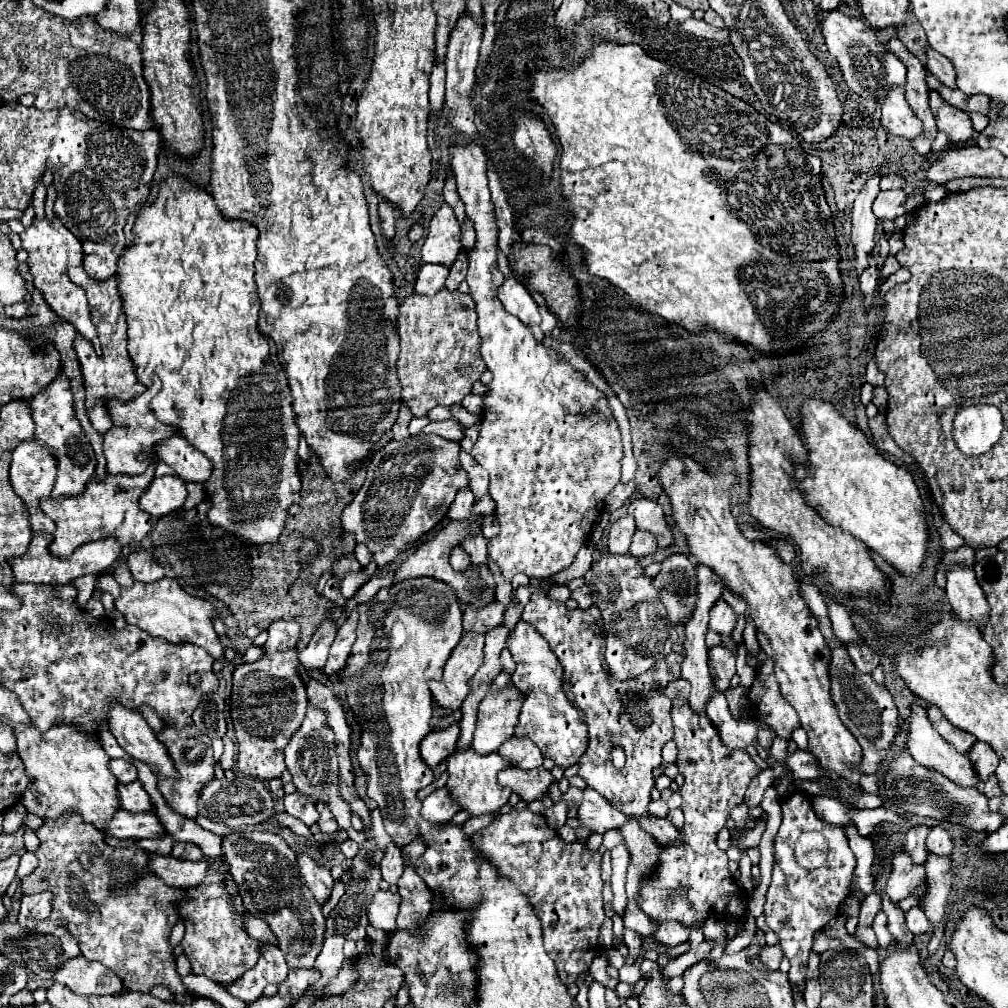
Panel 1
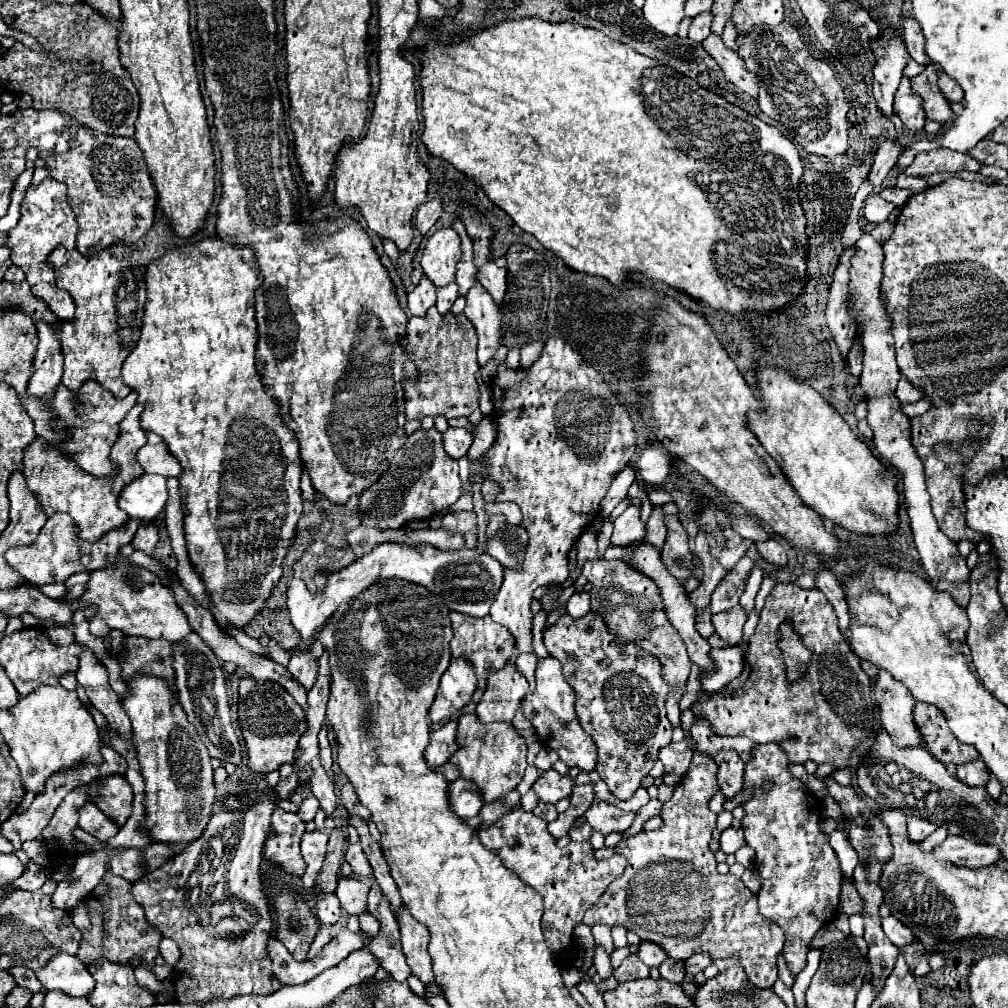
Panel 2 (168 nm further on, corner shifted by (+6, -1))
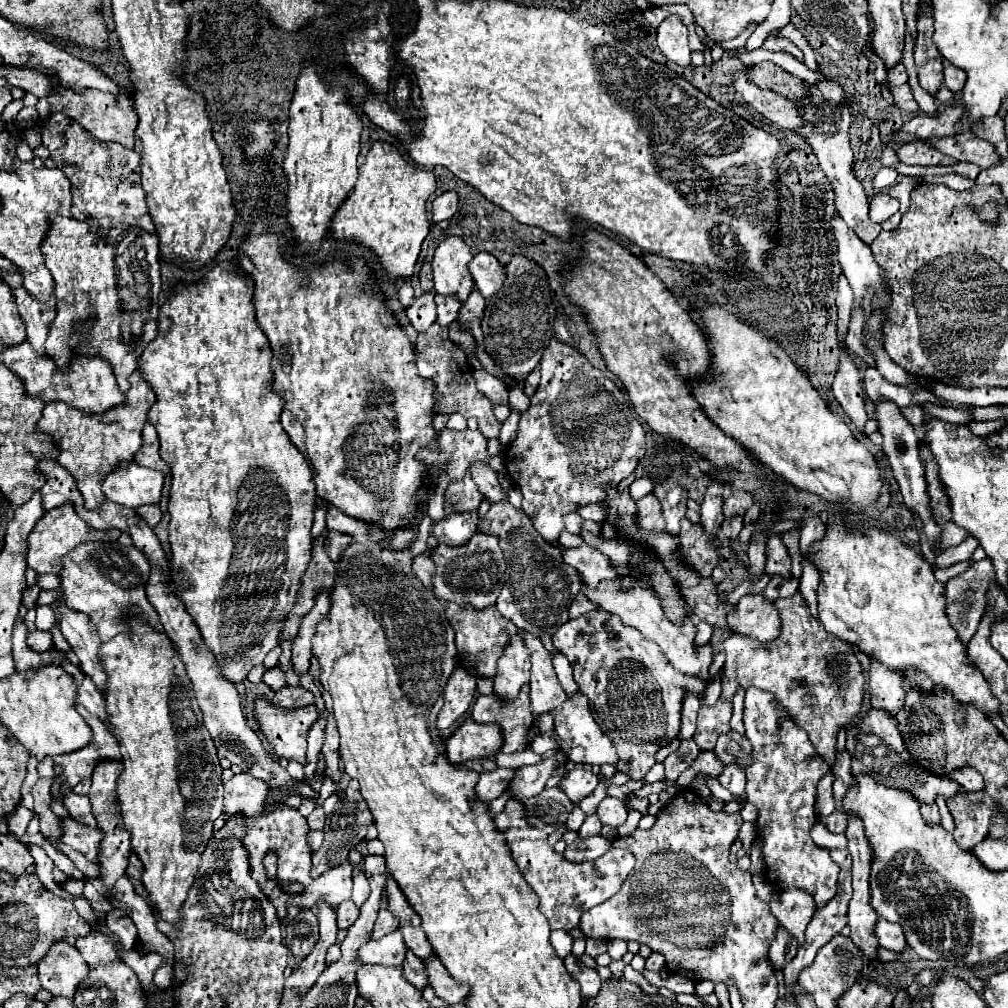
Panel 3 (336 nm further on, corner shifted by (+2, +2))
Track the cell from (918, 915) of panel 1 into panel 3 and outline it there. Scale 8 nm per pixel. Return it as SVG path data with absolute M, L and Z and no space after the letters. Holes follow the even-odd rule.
M883 917L877 919L873 935L877 937L879 947L885 947L885 949L891 949L891 951L897 951L897 953L905 951L905 947L907 947L903 931L899 929L899 923L889 923Z

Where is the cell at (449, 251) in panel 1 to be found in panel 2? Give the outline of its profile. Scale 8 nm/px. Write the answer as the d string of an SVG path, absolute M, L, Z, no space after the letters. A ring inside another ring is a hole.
M441 228L427 238L421 256L421 268L435 286L447 286L455 280L455 264L461 258L461 240L453 228Z

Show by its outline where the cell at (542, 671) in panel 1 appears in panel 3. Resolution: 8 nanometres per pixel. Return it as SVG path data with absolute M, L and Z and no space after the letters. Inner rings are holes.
M583 693L569 697L563 707L557 707L555 711L551 711L551 715L555 717L555 733L561 737L561 751L575 763L579 765L615 765L617 763L617 751L611 739L607 739L607 735L601 731L601 727L595 723L591 711L589 711L589 703L583 697Z

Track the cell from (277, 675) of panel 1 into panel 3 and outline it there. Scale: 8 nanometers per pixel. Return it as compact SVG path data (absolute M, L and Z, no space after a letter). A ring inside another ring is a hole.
M261 697L255 701L255 717L267 735L275 757L285 757L301 765L307 763L307 731L317 719L315 705L295 711L283 711Z

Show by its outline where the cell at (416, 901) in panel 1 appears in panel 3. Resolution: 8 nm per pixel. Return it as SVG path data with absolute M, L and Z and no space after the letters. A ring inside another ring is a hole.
M437 957L431 961L425 961L425 967L429 971L429 985L435 989L437 997L447 1001L449 1005L465 1003L465 999L469 995L469 987L465 983L455 981Z

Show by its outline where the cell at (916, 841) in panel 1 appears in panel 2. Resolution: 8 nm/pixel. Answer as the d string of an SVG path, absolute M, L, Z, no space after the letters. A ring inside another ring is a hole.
M911 816L911 818L909 818L909 826L907 826L907 834L909 834L909 840L911 840L911 842L921 842L921 840L925 840L935 828L937 828L937 826L935 826L931 820Z

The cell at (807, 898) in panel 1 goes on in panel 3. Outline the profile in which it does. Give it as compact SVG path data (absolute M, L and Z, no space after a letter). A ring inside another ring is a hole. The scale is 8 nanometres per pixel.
M755 687L745 695L745 729L753 745L753 763L747 769L747 801L757 807L759 841L767 863L767 879L775 887L799 887L813 895L817 907L823 907L837 893L839 865L829 857L827 849L813 845L809 829L817 821L815 795L817 783L829 773L829 763L815 755L815 747L801 727L795 727L779 707L769 691Z

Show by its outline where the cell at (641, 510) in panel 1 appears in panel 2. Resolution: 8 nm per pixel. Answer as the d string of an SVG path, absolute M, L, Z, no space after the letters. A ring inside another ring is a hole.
M665 516L665 522L667 522L667 542L661 548L661 558L675 578L685 580L691 576L693 568L687 546L687 532L683 530L677 516Z

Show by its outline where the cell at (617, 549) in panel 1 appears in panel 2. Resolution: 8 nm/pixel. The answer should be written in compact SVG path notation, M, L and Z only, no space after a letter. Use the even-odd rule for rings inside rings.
M633 504L619 518L615 518L613 528L615 528L611 536L613 546L625 546L627 542L643 540L645 536L645 524L639 520L639 508Z

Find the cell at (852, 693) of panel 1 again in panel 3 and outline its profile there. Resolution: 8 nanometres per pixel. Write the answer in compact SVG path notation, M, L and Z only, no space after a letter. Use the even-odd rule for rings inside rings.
M795 593L793 597L787 597L787 599L777 599L775 607L777 607L777 611L781 615L783 629L781 629L781 635L773 643L761 645L755 639L739 635L739 633L731 633L729 639L723 643L725 653L727 653L727 659L725 659L725 665L723 665L723 693L721 693L715 707L701 707L699 709L697 731L695 731L693 741L701 747L701 751L713 751L717 737L731 731L731 727L729 727L731 697L735 695L737 687L739 685L741 687L761 687L761 689L771 691L775 695L777 703L789 711L793 721L809 733L809 739L811 739L813 747L817 749L817 753L829 765L833 765L835 763L835 753L837 753L835 751L837 737L829 739L829 725L845 725L847 719L839 717L839 715L857 715L859 713L861 701L863 701L863 695L865 695L863 669L861 669L851 645L841 641L841 639L835 639L831 633L825 631L825 627L817 619L811 617L809 607L807 607L801 593Z

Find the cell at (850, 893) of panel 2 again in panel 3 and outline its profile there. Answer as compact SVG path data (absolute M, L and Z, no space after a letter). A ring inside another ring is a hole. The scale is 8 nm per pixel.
M843 849L843 851L831 851L831 859L841 867L841 869L851 869L851 855L849 855L849 851L847 849Z

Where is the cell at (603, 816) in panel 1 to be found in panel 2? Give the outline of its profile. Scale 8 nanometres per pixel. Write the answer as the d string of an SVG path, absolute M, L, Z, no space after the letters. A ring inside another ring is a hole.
M593 800L593 804L585 812L585 818L593 830L599 830L607 836L611 832L625 832L633 824L635 812L625 812L609 802Z

